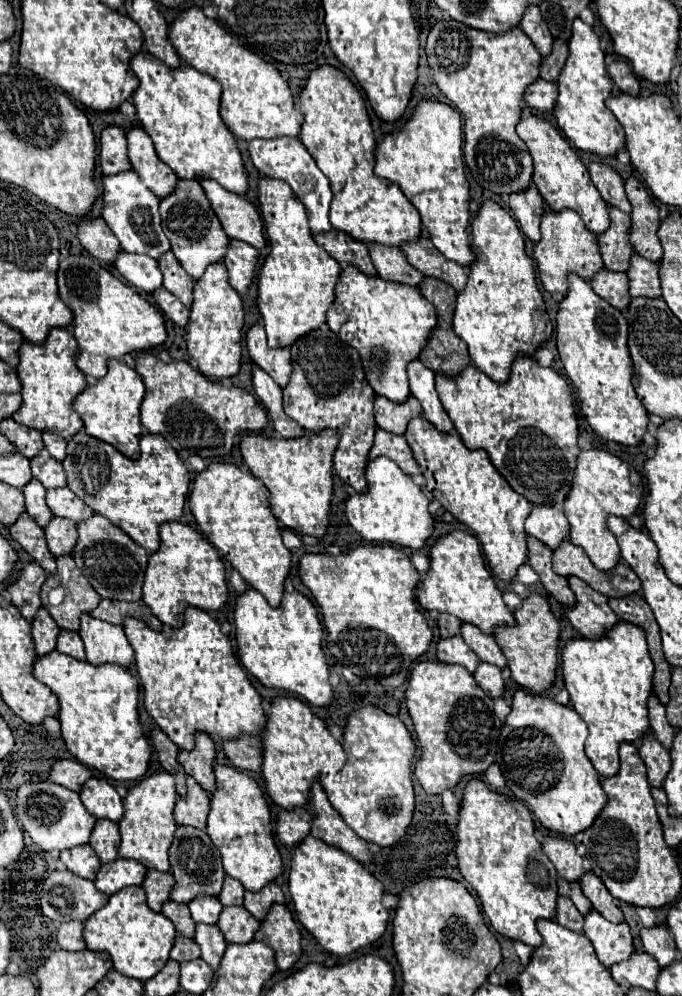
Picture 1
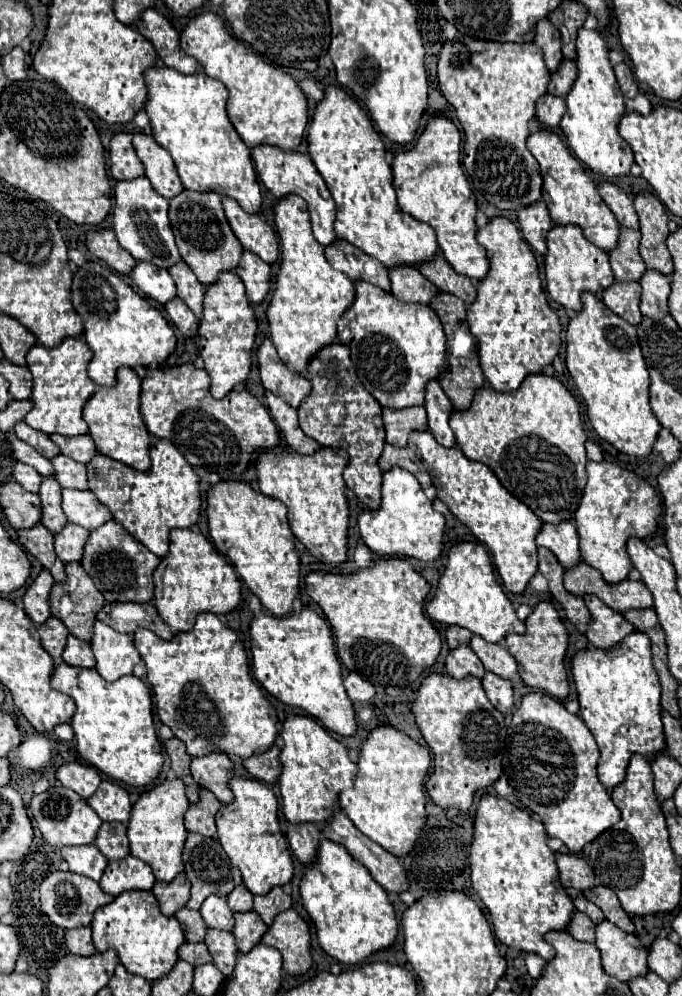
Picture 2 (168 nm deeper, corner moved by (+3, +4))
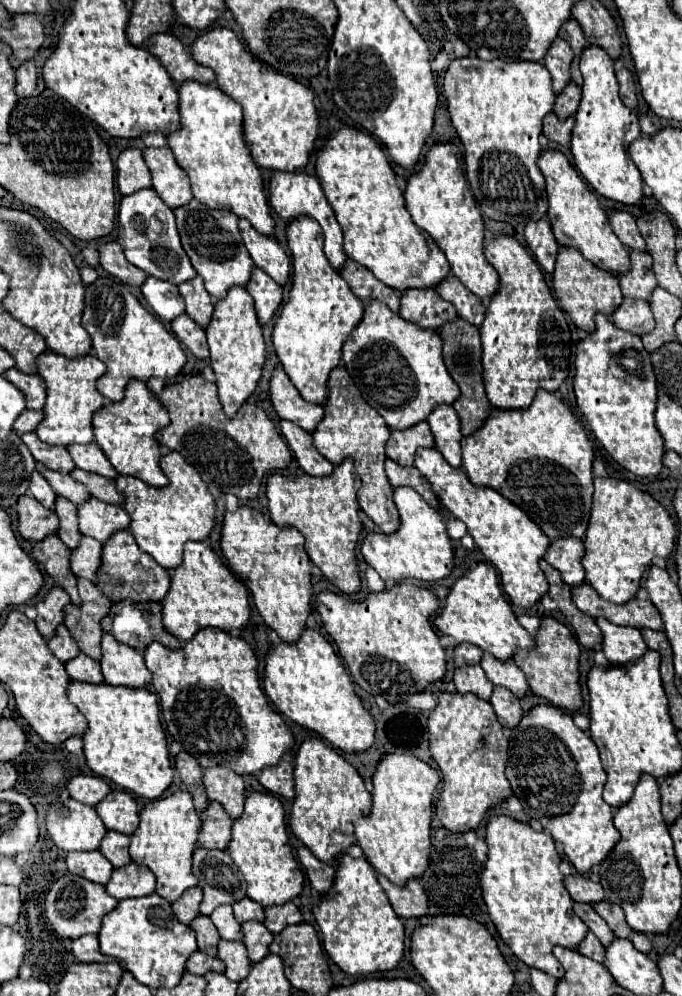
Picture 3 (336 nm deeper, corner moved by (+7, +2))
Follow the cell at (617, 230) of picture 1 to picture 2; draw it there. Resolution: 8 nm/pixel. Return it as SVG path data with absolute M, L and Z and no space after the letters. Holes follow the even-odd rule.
M622 227L618 247L610 251L610 265L618 281L640 281L640 277L646 273L646 263L640 257L638 245L640 245L640 233L626 231Z

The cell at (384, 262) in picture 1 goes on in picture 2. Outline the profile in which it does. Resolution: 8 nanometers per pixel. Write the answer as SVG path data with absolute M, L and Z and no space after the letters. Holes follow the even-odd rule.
M394 267L390 271L392 295L404 303L422 303L430 305L438 295L438 287L430 283L416 267Z

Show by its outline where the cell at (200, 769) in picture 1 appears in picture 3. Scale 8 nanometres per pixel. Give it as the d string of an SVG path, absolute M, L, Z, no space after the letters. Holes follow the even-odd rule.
M220 765L210 767L210 769L204 769L202 783L204 783L208 799L218 801L232 819L242 815L246 789L238 773L234 773L232 769L220 767Z

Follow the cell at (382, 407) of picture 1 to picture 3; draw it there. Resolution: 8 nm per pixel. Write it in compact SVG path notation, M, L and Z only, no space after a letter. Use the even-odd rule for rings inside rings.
M426 421L414 425L414 429L390 431L390 441L386 445L386 455L400 465L412 465L418 447L432 447L434 437Z

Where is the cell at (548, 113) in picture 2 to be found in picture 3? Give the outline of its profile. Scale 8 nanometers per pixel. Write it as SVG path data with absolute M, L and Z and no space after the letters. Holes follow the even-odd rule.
M548 113L544 117L544 135L550 141L556 141L562 147L568 147L570 145L572 127L574 127L574 119L572 117L568 117L566 121L560 121L556 113Z

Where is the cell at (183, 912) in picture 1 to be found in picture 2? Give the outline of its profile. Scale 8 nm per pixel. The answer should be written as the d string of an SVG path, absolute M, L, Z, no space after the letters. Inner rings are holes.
M184 907L182 911L178 911L176 919L182 923L182 927L184 927L186 937L188 937L190 943L200 943L200 941L204 941L208 927L206 927L200 911L192 911L192 909L186 909L186 907Z

